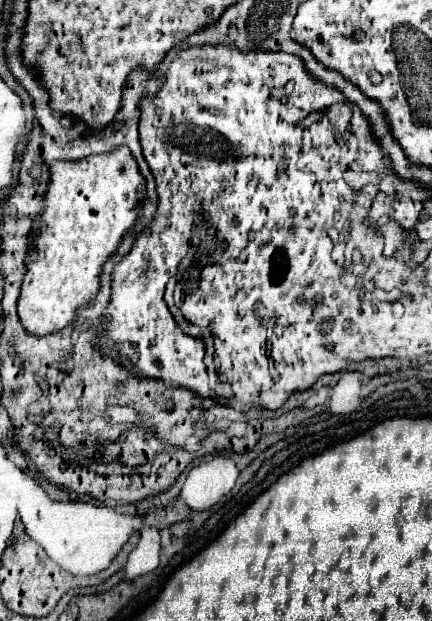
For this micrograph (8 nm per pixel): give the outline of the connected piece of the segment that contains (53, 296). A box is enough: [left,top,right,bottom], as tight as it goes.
[18,146,146,336]

